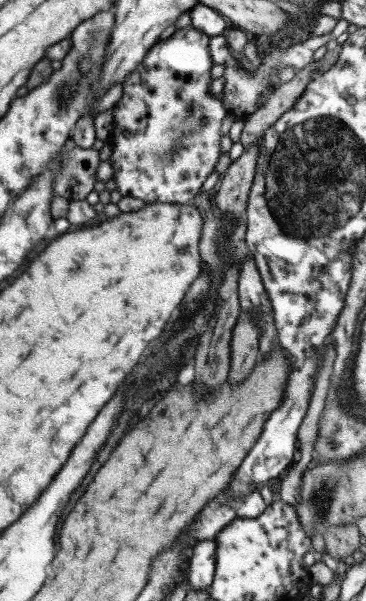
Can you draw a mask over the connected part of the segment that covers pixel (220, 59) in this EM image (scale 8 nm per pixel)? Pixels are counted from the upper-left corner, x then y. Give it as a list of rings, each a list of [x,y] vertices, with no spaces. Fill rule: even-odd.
[[[343,19],[337,20],[335,26],[329,33],[325,35],[305,35],[294,45],[289,45],[285,48],[267,46],[263,50],[263,54],[259,53],[255,63],[253,63],[253,73],[246,73],[238,60],[234,59],[233,52],[228,47],[225,35],[219,34],[209,38],[208,52],[212,59],[213,65],[225,65],[224,70],[224,98],[221,99],[224,107],[224,115],[227,115],[232,122],[242,121],[245,123],[246,119],[259,107],[257,107],[257,97],[262,93],[269,93],[273,89],[277,77],[277,71],[283,69],[286,65],[292,67],[295,71],[300,71],[312,61],[311,55],[315,49],[319,49],[321,45],[326,45],[329,39],[335,39],[341,35],[343,31],[350,25]]]

